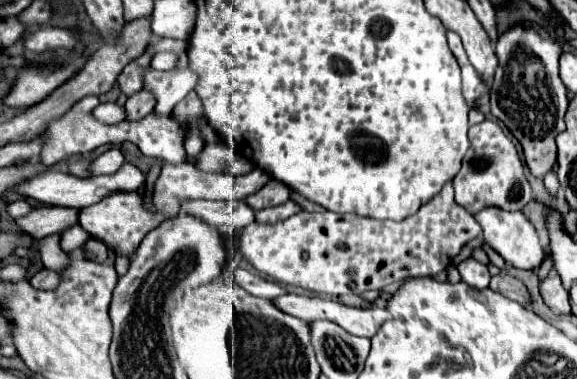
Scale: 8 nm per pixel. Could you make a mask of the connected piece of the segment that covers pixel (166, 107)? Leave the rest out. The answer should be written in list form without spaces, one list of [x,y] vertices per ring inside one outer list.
[[[146,67],[142,73],[144,89],[156,97],[156,115],[170,115],[174,105],[180,103],[194,87],[196,87],[196,73],[186,69],[172,69],[172,71],[158,71],[154,67]]]

